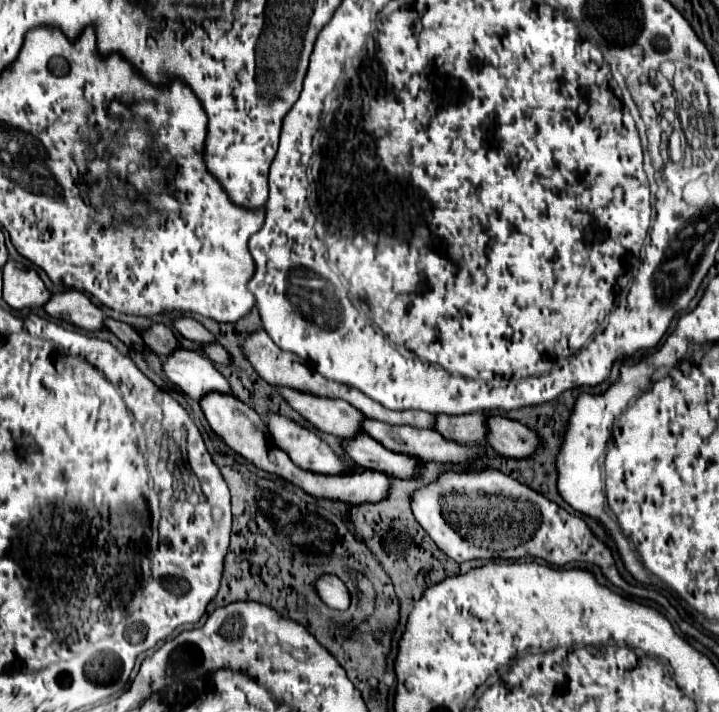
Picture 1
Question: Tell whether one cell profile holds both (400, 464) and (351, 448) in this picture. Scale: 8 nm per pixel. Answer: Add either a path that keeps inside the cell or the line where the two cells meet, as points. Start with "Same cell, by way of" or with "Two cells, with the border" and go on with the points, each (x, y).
Same cell, by way of (368, 455)

